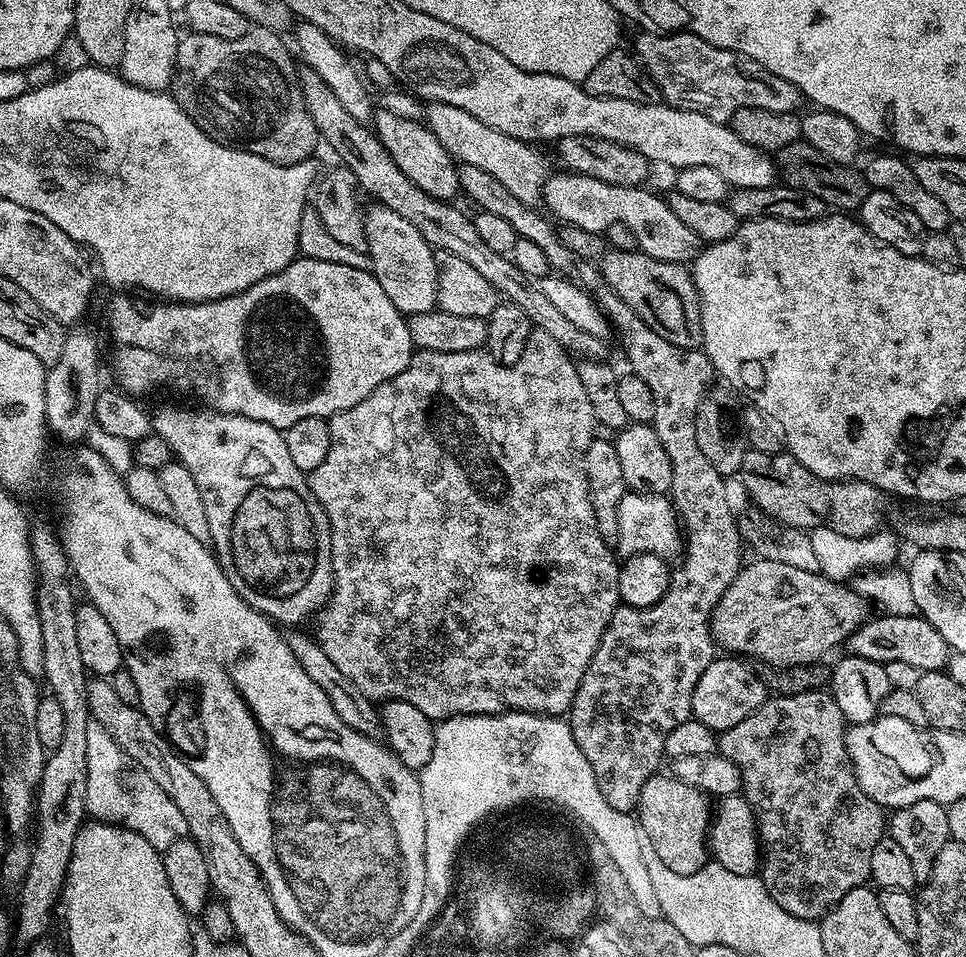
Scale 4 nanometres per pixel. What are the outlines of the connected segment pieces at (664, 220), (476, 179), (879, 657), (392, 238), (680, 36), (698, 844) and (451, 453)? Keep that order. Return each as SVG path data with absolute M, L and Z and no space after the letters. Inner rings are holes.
M560 170L557 176L556 173L549 175L544 184L542 204L549 213L554 212L564 220L562 222L565 225L582 230L604 234L610 226L614 226L614 222L622 222L622 226L630 226L630 230L634 230L640 242L639 251L662 262L687 265L696 259L702 242L694 234L694 230L690 230L690 226L686 226L678 218L678 214L674 214L663 195L655 196L646 189L644 186L623 188L607 184L593 176L583 176L580 172Z
M457 163L456 169L461 193L465 197L468 195L477 204L475 207L479 211L495 214L495 216L505 219L506 222L510 222L510 226L514 226L519 239L534 242L534 246L542 249L542 254L546 254L548 263L553 269L564 270L560 268L568 268L574 263L572 252L560 240L559 231L555 227L552 229L551 222L547 220L549 217L543 211L537 210L531 204L521 202L515 194L510 194L510 190L506 190L506 186L502 186L502 182L498 182L498 178L486 174L486 170L482 170L478 166Z
M876 614L868 618L847 637L847 651L853 656L861 656L879 664L886 662L906 662L921 674L947 669L950 649L942 634L934 630L929 620L917 614L914 616L889 616Z
M372 206L364 214L364 229L368 238L368 255L372 257L371 273L378 278L386 298L394 302L399 312L405 317L433 311L437 307L438 270L436 269L436 252L432 245L422 238L418 226L402 214L383 206Z
M687 30L683 32L669 32L656 34L651 40L651 35L637 42L635 51L642 61L652 81L660 87L663 103L673 108L686 108L689 112L697 112L719 124L728 124L734 114L743 108L761 108L775 112L796 112L799 104L805 103L805 96L800 93L800 88L794 82L786 82L786 78L778 78L770 70L766 70L758 62L746 59L729 48L719 48L694 33Z
M653 778L648 780L646 786L642 786L638 805L639 827L649 843L652 842L654 845L654 854L662 858L665 868L682 875L694 874L701 871L707 865L704 863L709 863L710 860L710 849L706 843L708 832L702 832L702 826L710 826L710 808L702 808L702 802L700 802L705 793L675 778L660 779ZM672 824L676 826L674 832L680 834L684 830L684 838L682 834L680 838L674 838ZM662 836L668 836L668 838L662 838Z
M534 330L528 339L528 345L524 348L524 353L520 355L517 364L500 364L491 358L480 359L475 352L459 352L458 354L442 354L441 352L417 351L412 357L412 361L394 378L382 382L378 390L374 390L365 400L358 402L358 406L350 406L350 410L338 412L328 420L330 426L330 454L318 470L314 470L308 476L308 484L312 487L312 493L318 498L318 502L324 508L324 513L328 519L328 525L332 531L332 594L327 604L320 609L315 617L316 633L314 639L320 644L322 650L326 652L331 662L338 666L350 680L350 682L373 702L383 702L385 700L401 700L410 702L410 706L418 706L422 714L426 714L428 719L433 722L447 720L450 716L499 716L502 712L535 712L538 716L563 717L572 707L572 700L576 697L578 686L582 682L582 674L586 674L588 663L594 658L594 654L600 646L600 639L604 636L604 631L608 628L608 623L612 620L612 615L616 609L621 607L620 587L618 578L620 577L620 564L616 556L611 552L609 541L604 539L600 532L600 527L596 521L592 498L588 490L588 451L592 445L594 437L597 435L598 425L596 415L590 406L590 398L586 398L586 386L582 386L582 378L576 369L577 361L573 359L569 352L561 344L554 342L550 334Z

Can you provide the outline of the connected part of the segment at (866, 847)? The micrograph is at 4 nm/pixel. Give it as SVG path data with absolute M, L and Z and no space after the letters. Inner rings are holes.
M827 691L796 692L785 698L784 708L759 708L718 736L719 755L742 773L742 795L752 810L762 853L760 876L764 888L788 914L809 922L831 908L845 892L861 887L869 879L870 851L886 832L885 809L858 786L844 749L844 715L835 706L824 708L829 700ZM848 824L852 824L852 832L847 832Z

